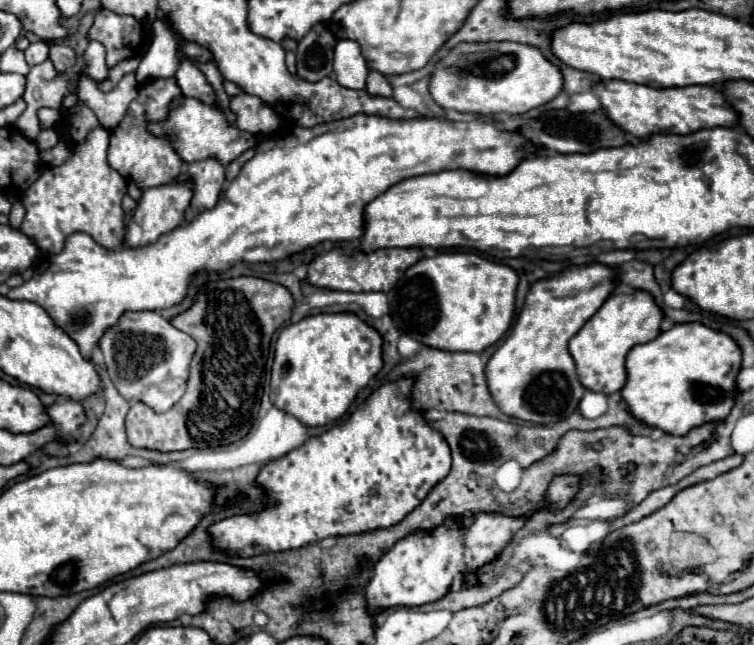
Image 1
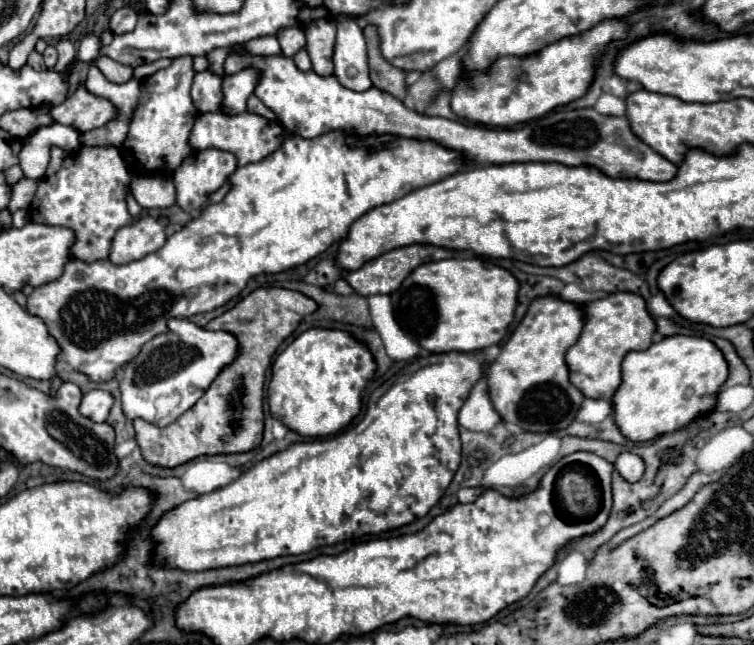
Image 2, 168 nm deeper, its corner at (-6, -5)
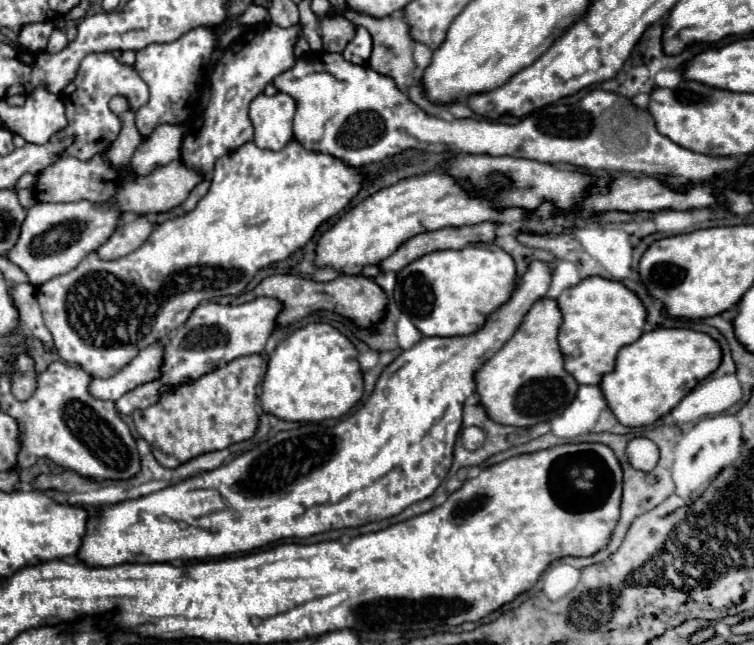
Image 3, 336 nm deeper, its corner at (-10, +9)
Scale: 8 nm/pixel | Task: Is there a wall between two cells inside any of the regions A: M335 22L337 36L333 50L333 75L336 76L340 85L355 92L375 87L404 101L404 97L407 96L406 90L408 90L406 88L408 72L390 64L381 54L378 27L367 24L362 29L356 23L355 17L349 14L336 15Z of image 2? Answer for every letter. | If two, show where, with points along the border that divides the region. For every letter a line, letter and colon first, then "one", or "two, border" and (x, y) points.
A: two, border (363, 29), (361, 31), (367, 47), (368, 75), (373, 86)

